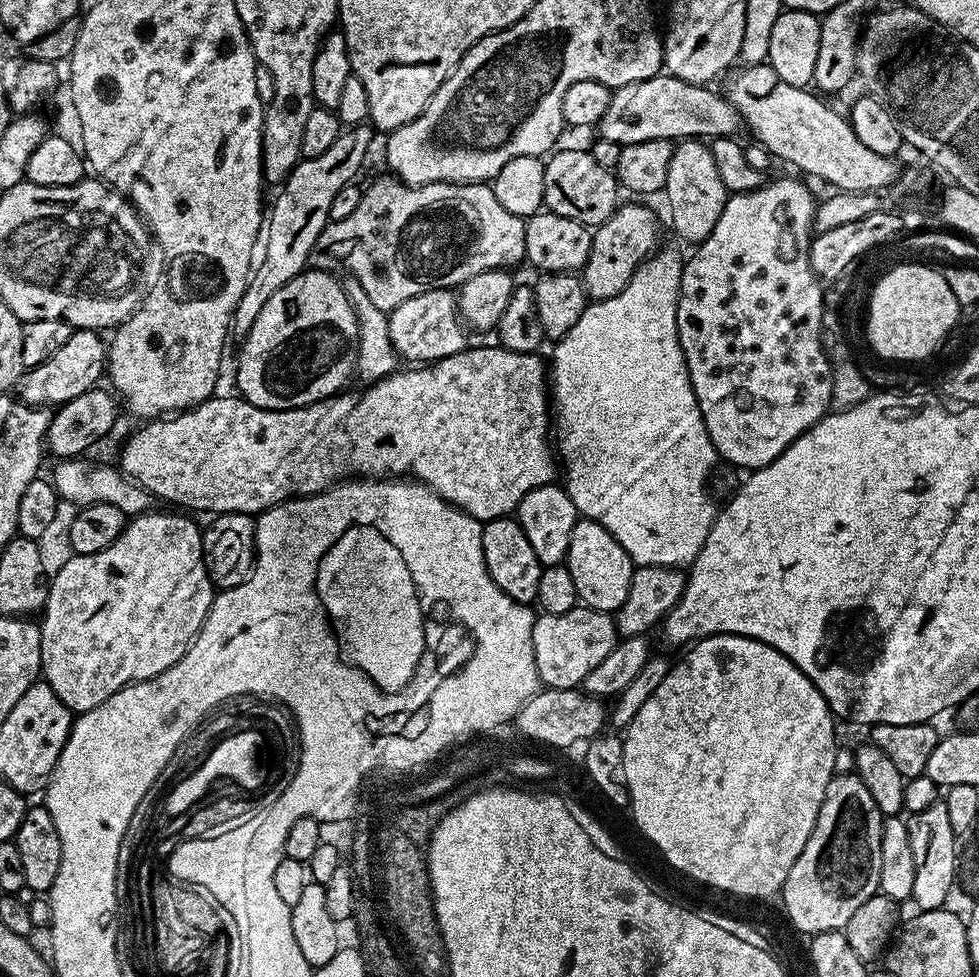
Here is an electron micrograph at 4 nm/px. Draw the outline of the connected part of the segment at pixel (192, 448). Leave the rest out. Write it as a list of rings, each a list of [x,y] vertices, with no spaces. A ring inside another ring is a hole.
[[[469,346],[463,352],[447,356],[445,360],[437,360],[427,366],[412,366],[409,372],[398,370],[390,376],[377,379],[366,392],[355,400],[352,396],[337,394],[326,400],[319,400],[308,404],[305,408],[291,408],[290,410],[270,410],[256,408],[250,401],[239,395],[213,395],[210,400],[203,400],[196,407],[169,415],[167,418],[157,418],[151,422],[141,423],[140,429],[129,438],[120,452],[118,468],[129,479],[136,481],[153,497],[161,496],[169,500],[169,505],[179,506],[184,510],[196,512],[247,513],[259,514],[272,508],[275,504],[282,504],[286,500],[297,496],[314,496],[318,492],[325,492],[333,484],[345,478],[415,478],[425,484],[431,492],[436,492],[448,504],[461,508],[481,522],[497,520],[499,516],[512,516],[516,507],[530,494],[530,490],[538,490],[538,486],[553,483],[558,476],[558,460],[554,455],[554,448],[548,445],[550,440],[550,392],[544,381],[544,364],[539,355],[531,352],[512,352],[503,346],[496,348],[475,348]]]

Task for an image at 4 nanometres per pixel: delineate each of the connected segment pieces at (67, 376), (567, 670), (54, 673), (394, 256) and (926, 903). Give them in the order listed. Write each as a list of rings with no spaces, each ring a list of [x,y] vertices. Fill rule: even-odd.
[[[78,328],[66,338],[66,346],[58,346],[46,362],[27,369],[20,375],[16,384],[15,395],[31,408],[55,409],[57,406],[86,394],[86,390],[97,387],[106,372],[108,362],[108,344],[99,331],[90,328]],[[101,376],[101,380],[100,380]]]
[[[577,606],[566,614],[537,615],[532,627],[534,662],[541,685],[549,688],[580,688],[586,674],[610,654],[618,642],[615,619],[607,612]]]
[[[149,510],[141,513],[139,516],[131,517],[125,523],[124,529],[122,530],[122,534],[117,540],[114,541],[110,546],[106,546],[106,550],[102,550],[98,554],[86,554],[85,556],[78,556],[75,554],[69,555],[69,560],[65,562],[64,565],[61,566],[60,569],[57,570],[56,576],[51,577],[49,586],[48,586],[48,600],[45,602],[44,607],[42,609],[42,617],[44,616],[44,620],[41,619],[39,621],[40,625],[40,666],[42,669],[42,680],[43,683],[46,683],[50,686],[50,690],[54,692],[58,696],[65,706],[67,706],[68,711],[73,714],[79,714],[81,712],[88,712],[91,708],[97,708],[102,702],[106,702],[111,698],[112,695],[117,692],[119,688],[126,688],[129,684],[137,681],[137,680],[149,680],[150,678],[154,678],[158,674],[162,674],[166,670],[170,670],[170,666],[174,666],[181,658],[183,658],[187,652],[188,648],[192,644],[193,640],[196,639],[196,635],[200,633],[200,628],[204,624],[204,619],[208,616],[208,611],[210,610],[210,606],[212,605],[212,598],[214,595],[214,587],[211,582],[211,578],[208,577],[207,566],[204,565],[204,556],[203,556],[203,536],[204,533],[202,531],[201,525],[196,525],[194,521],[191,520],[193,517],[188,514],[181,514],[176,510],[168,510],[172,512],[156,512],[157,510]]]
[[[384,174],[381,180],[363,189],[354,214],[329,222],[322,230],[320,244],[323,247],[315,253],[315,267],[332,270],[335,264],[345,264],[347,275],[356,279],[359,291],[364,291],[369,302],[381,308],[384,314],[431,288],[452,290],[474,274],[495,268],[507,269],[512,266],[508,264],[525,259],[524,220],[503,208],[487,183],[413,186],[391,174]]]
[[[942,802],[921,812],[911,813],[906,820],[910,834],[910,850],[914,853],[914,890],[911,903],[921,912],[945,907],[956,878],[956,840],[958,834],[950,826],[950,813]]]

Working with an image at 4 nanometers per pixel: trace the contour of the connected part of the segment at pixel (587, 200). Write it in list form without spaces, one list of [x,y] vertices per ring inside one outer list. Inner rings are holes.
[[[564,148],[553,151],[547,157],[544,169],[546,170],[546,190],[544,191],[544,208],[554,214],[562,214],[562,218],[574,218],[574,222],[587,224],[589,226],[599,226],[606,222],[616,211],[618,199],[618,181],[613,173],[606,166],[598,166],[594,162],[591,151],[580,148]]]

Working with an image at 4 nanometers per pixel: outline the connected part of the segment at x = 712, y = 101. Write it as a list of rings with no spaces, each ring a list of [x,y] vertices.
[[[669,72],[628,84],[628,144],[652,141],[654,138],[674,142],[737,135],[736,132],[743,125],[737,108],[723,93],[716,94],[710,89],[680,79]]]

